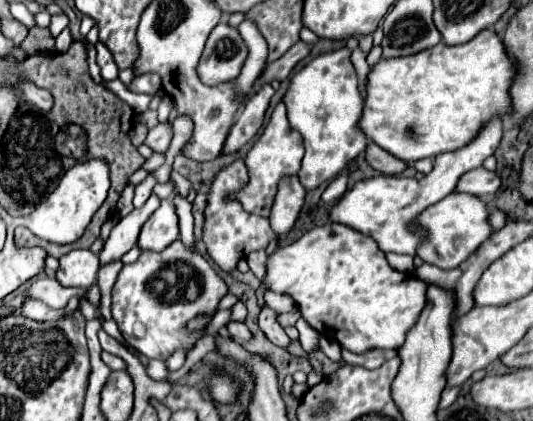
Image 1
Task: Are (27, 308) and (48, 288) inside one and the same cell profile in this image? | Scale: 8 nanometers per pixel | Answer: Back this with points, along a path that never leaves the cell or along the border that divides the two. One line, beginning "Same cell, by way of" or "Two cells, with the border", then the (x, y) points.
Two cells, with the border (26, 299), (34, 298), (35, 300), (42, 301), (42, 303), (55, 310), (65, 309), (71, 298), (77, 300)

